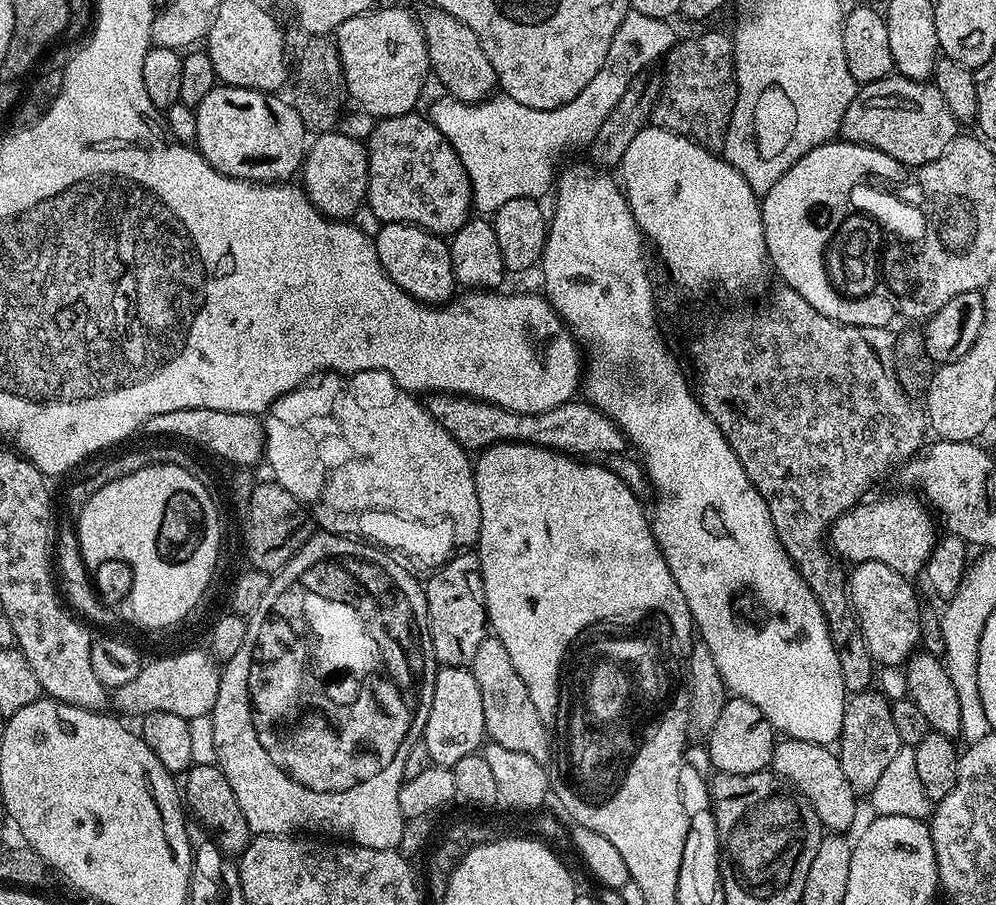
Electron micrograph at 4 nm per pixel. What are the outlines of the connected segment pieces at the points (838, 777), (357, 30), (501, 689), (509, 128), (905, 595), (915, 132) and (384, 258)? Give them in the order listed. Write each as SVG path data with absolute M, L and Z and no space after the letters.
M787 738L777 739L772 751L770 768L785 785L795 789L802 800L804 795L803 803L812 808L814 814L818 814L821 825L829 833L844 834L849 831L847 828L856 820L858 794L850 786L850 782L846 782L846 774L842 774L840 757L829 745Z
M373 7L371 12L358 18L346 18L342 26L337 28L334 39L338 46L338 54L344 71L344 81L348 87L351 103L361 113L369 112L372 118L386 116L405 116L413 111L424 92L424 79L430 76L428 67L428 47L424 41L424 29L421 21L416 20L404 8Z
M489 634L484 637L482 646L478 646L478 654L474 654L470 671L482 694L482 714L487 739L498 746L506 746L506 750L530 754L530 758L547 765L550 760L549 725L538 718L538 709L530 699L530 690L526 690L526 682L518 678L518 670L514 670L514 662L510 662L510 654L506 654L506 646L502 646L497 636Z
M635 10L628 11L610 42L610 51L606 53L606 62L602 62L602 70L594 74L594 79L582 89L582 94L554 110L534 110L530 106L514 102L514 98L503 94L493 94L478 104L464 104L461 100L445 99L444 124L439 125L439 130L450 142L450 146L454 146L466 170L472 187L475 211L480 214L494 214L513 198L540 200L547 192L551 193L558 176L556 163L563 158L564 151L575 144L589 144L594 134L598 134L598 126L606 122L606 114L610 114L610 110L614 110L622 94L626 94L630 82L634 82L638 74L649 71L659 56L660 59L667 57L670 47L668 26L658 18L650 18Z
M862 562L847 573L848 597L856 615L856 625L860 627L860 637L866 642L868 652L877 665L900 666L917 651L920 640L920 604L916 601L916 592L912 589L913 581L909 577L890 570L882 562Z
M893 74L881 80L867 81L859 89L858 95L846 106L846 114L840 123L839 135L855 144L865 144L874 150L882 150L882 154L890 154L890 158L898 158L905 169L921 168L926 162L934 162L950 146L950 142L958 134L958 122L954 114L950 114L950 106L946 106L946 98L938 94L935 84L923 80L911 80L899 74Z
M385 224L379 230L374 236L378 262L382 262L386 274L399 288L423 304L439 306L453 299L458 285L445 237L435 236L416 224Z

